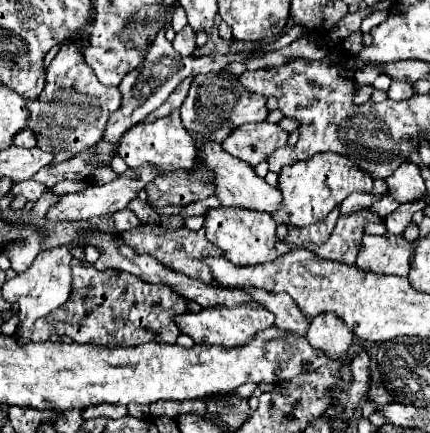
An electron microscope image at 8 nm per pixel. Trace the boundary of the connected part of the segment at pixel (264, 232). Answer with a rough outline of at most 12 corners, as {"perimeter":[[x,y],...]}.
{"perimeter":[[213,209],[207,239],[235,265],[257,265],[291,249],[271,215]]}

